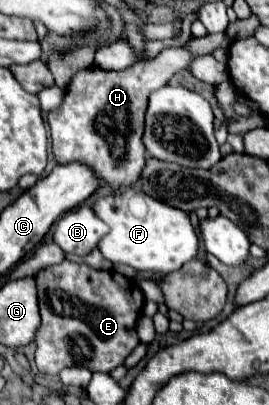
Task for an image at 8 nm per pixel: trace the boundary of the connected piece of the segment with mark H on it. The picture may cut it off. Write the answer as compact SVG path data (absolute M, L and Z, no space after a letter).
M169 47L163 49L155 59L139 61L123 71L105 71L95 65L77 71L67 85L63 103L47 113L51 149L57 163L67 165L81 161L91 165L97 175L115 189L137 183L147 161L141 135L145 131L149 95L151 91L167 85L171 77L183 71L191 61L193 57L189 51Z

